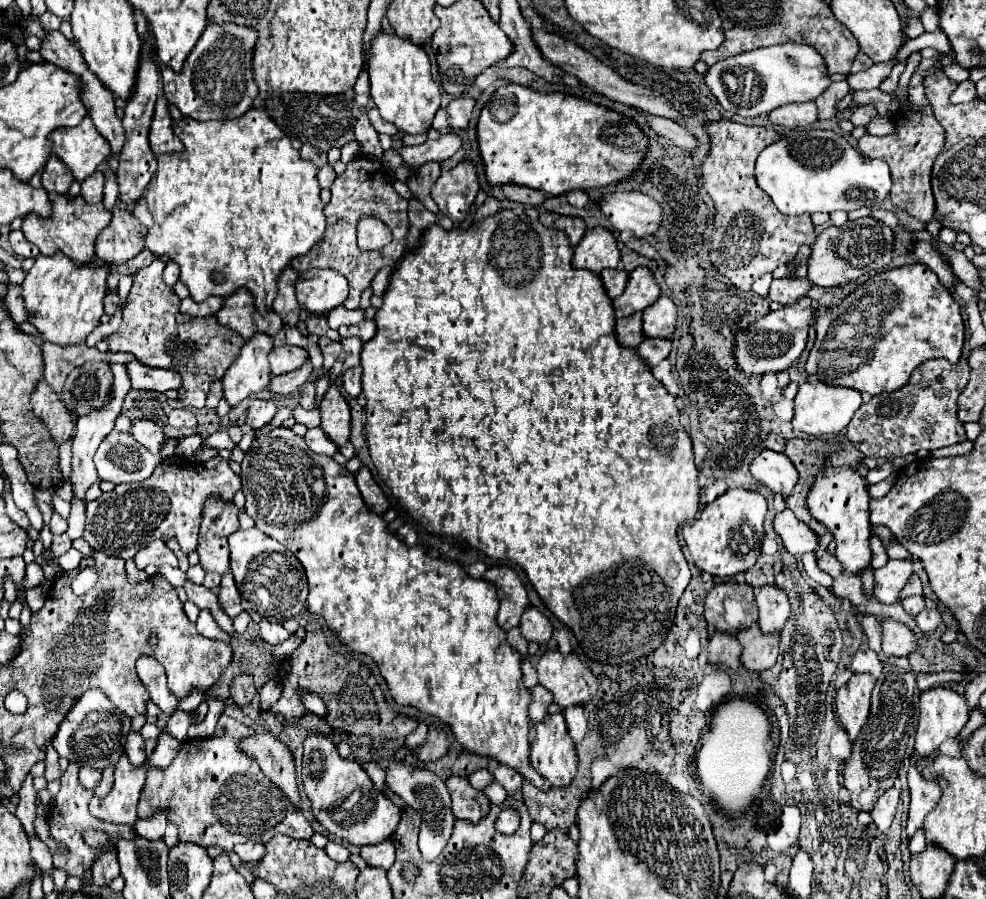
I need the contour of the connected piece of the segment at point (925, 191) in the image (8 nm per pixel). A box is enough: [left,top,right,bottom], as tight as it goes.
[858,58,944,224]

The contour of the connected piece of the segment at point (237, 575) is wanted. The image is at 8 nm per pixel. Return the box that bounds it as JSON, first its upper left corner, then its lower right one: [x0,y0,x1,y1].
[228,528,308,622]

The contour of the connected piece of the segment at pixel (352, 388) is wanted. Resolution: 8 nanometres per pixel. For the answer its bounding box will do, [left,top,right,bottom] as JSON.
[342,366,362,396]

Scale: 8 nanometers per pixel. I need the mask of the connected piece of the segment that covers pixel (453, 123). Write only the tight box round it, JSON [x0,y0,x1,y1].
[448,98,476,130]

